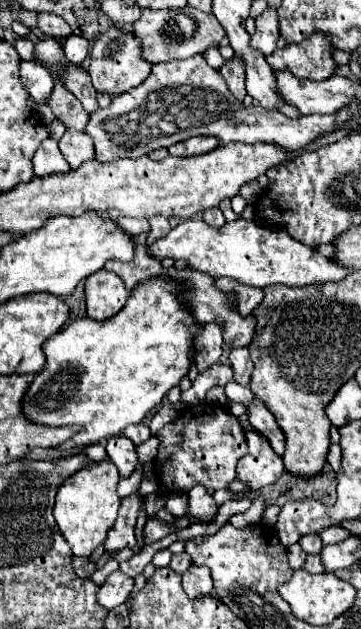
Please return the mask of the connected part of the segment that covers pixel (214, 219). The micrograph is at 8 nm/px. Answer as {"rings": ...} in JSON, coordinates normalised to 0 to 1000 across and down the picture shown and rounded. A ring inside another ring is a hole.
{"rings":[[[596,329],[596,332],[573,332],[573,335],[562,335],[562,351],[568,351],[568,355],[579,355],[584,361],[618,361],[623,345],[618,345],[612,332],[607,332],[607,329]]]}

